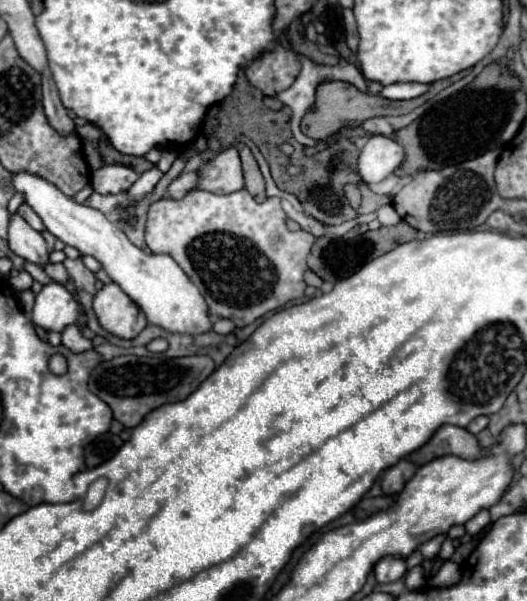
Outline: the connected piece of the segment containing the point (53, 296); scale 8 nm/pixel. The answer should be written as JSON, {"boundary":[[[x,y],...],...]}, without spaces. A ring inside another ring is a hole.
{"boundary":[[[47,283],[35,297],[35,307],[31,313],[33,323],[45,331],[63,331],[67,325],[75,323],[79,315],[79,305],[61,283]]]}

